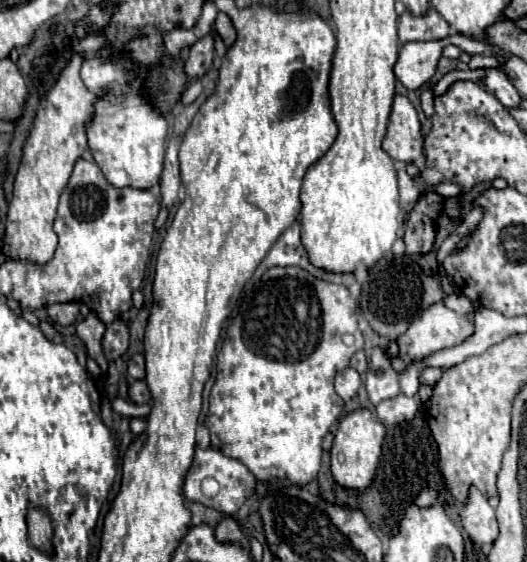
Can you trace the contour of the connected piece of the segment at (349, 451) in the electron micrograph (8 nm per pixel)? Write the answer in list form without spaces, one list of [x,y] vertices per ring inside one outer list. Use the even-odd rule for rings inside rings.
[[[357,410],[347,414],[339,422],[339,430],[335,434],[335,442],[331,448],[331,474],[339,486],[365,490],[369,482],[373,482],[373,474],[377,474],[377,462],[381,460],[381,446],[385,438],[385,426],[369,412]]]

